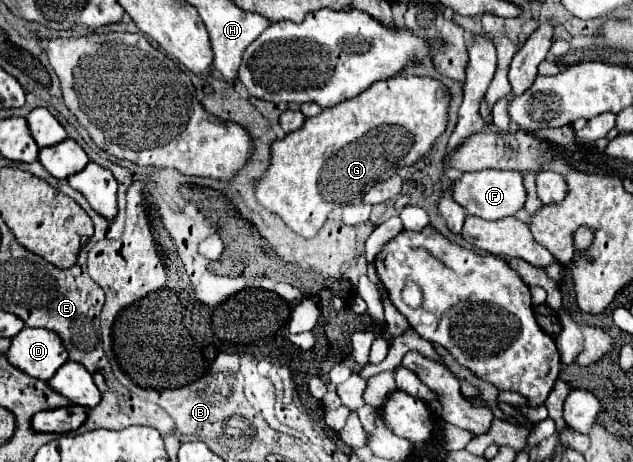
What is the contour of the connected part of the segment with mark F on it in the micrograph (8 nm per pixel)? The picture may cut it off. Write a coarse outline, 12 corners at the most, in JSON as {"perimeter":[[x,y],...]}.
{"perimeter":[[481,170],[455,180],[471,216],[501,220],[525,206],[519,172]]}

